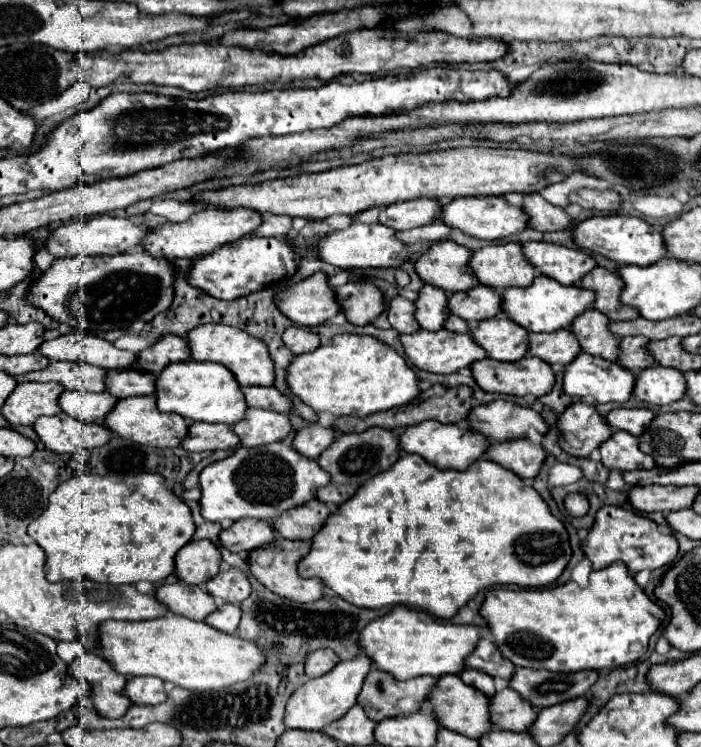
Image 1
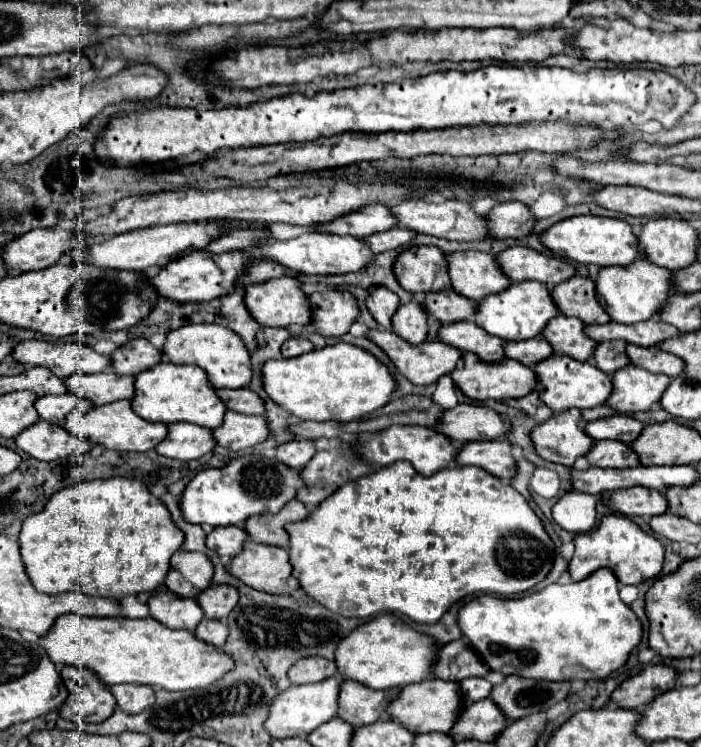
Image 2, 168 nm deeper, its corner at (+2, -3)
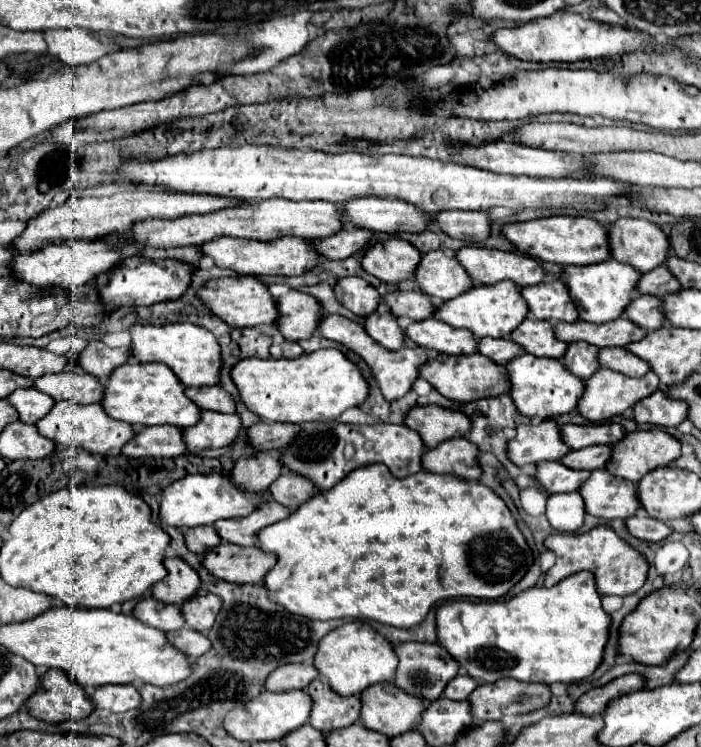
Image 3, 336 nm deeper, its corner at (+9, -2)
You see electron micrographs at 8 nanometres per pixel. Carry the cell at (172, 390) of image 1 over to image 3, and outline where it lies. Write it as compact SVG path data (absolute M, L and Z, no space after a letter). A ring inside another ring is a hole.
M127 361L125 365L117 367L109 381L105 383L105 397L103 407L109 417L127 421L131 425L177 425L177 427L191 427L199 421L197 405L185 395L185 387L179 385L175 373L163 363L139 363ZM149 419L185 419L185 421L149 421Z

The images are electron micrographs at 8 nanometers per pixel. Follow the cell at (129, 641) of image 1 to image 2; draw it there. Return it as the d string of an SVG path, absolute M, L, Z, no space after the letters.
M62 614L50 632L40 636L36 640L48 654L48 658L56 666L64 664L74 664L82 670L94 670L98 680L102 684L114 686L114 684L148 684L148 686L158 686L164 690L196 690L196 688L206 688L210 682L216 682L226 674L226 670L234 668L234 662L228 654L214 646L206 646L206 642L198 642L192 632L188 630L172 630L156 622L154 618L90 618L90 616L80 616L80 614Z

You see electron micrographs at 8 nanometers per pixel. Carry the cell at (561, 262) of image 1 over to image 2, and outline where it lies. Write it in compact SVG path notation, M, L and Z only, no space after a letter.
M524 246L506 248L498 254L494 254L494 260L496 260L498 268L502 270L502 274L508 276L512 282L538 280L538 282L546 284L550 290L576 274L576 270L570 262L560 260L556 256L540 254L540 252L524 248Z

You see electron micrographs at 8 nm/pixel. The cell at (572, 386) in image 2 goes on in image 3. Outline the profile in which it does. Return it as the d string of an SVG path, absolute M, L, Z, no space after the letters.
M523 353L513 361L509 361L505 367L511 377L511 397L517 409L527 417L551 419L551 417L569 413L577 407L581 393L585 391L585 381L567 373L567 369L563 369L561 359L535 357L531 353Z

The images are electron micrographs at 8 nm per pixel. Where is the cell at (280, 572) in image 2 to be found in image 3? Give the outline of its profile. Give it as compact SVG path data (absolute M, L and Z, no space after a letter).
M221 543L207 551L203 567L225 581L231 583L263 583L263 577L273 569L277 557L265 553L257 547L241 547L231 543Z

